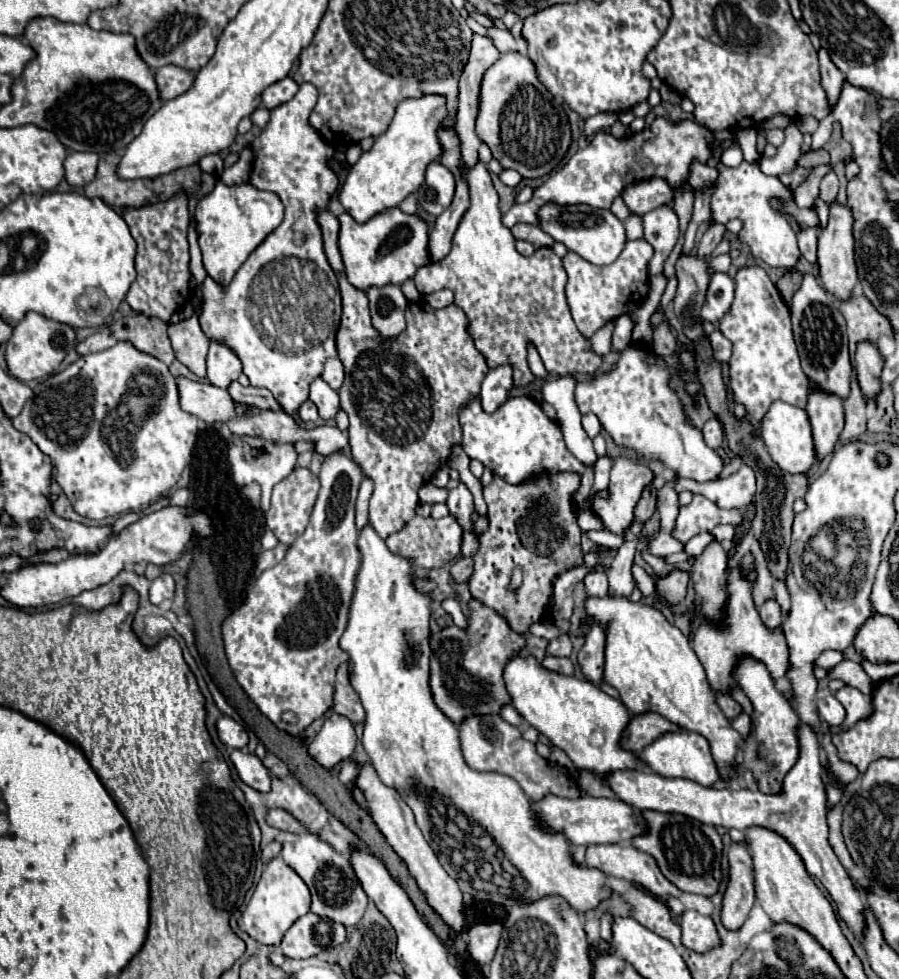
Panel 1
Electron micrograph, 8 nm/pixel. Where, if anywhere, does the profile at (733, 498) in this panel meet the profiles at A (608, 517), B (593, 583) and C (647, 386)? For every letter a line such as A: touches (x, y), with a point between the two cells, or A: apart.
A: apart
B: apart
C: touches (697, 481)

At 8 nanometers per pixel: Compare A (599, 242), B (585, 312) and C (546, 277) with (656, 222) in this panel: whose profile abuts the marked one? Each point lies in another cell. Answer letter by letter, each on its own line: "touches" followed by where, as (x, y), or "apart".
A: apart
B: touches (651, 256)
C: apart

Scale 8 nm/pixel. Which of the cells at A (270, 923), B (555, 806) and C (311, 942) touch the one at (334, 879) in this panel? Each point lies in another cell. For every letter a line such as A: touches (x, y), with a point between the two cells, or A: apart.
A: touches (299, 877)
B: apart
C: touches (328, 918)

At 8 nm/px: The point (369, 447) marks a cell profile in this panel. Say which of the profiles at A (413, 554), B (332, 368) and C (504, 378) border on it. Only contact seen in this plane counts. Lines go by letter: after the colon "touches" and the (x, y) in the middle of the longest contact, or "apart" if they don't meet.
A: touches (399, 529)
B: touches (343, 371)
C: touches (481, 383)

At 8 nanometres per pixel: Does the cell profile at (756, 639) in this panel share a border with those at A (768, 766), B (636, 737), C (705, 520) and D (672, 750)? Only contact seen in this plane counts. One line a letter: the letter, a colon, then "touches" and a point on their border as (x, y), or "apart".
A: touches (751, 657)
B: apart
C: apart
D: apart

